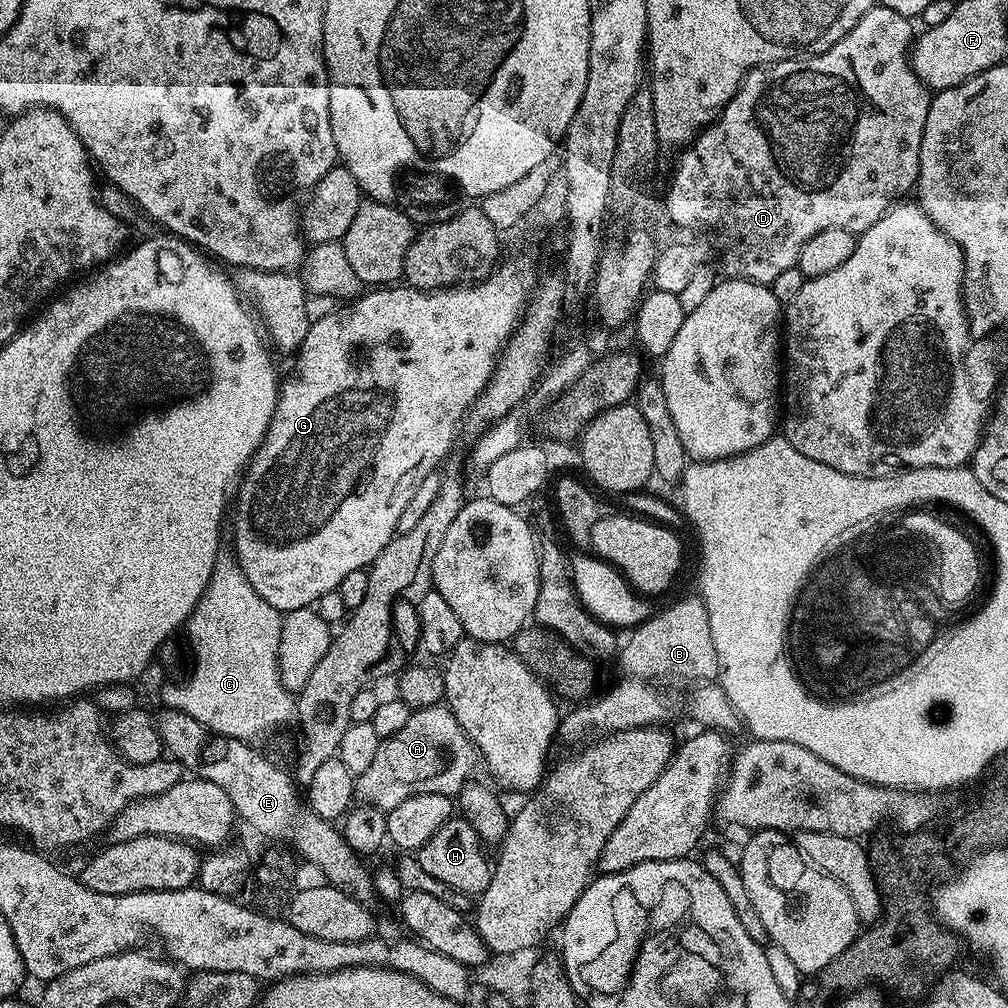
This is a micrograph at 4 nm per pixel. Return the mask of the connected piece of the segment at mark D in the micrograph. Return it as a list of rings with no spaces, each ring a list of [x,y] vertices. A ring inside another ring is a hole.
[[[873,6],[862,14],[858,26],[846,34],[830,50],[817,56],[801,56],[794,60],[779,60],[776,64],[765,64],[763,68],[752,68],[744,75],[740,89],[730,98],[730,102],[722,109],[719,116],[679,153],[680,161],[672,172],[672,185],[664,196],[664,208],[668,216],[680,228],[689,228],[692,232],[709,232],[712,244],[720,251],[720,268],[725,277],[734,280],[753,280],[759,284],[771,286],[774,278],[786,270],[796,267],[798,254],[802,254],[802,246],[818,230],[826,230],[830,226],[842,226],[842,230],[861,233],[878,218],[882,218],[885,210],[892,207],[901,198],[913,191],[920,173],[920,151],[922,150],[922,134],[926,130],[926,114],[930,103],[929,89],[916,77],[910,63],[910,49],[914,43],[913,21],[909,17],[898,14],[889,8]]]

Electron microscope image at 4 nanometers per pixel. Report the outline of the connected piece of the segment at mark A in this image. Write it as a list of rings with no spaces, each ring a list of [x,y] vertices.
[[[443,703],[426,706],[424,709],[413,711],[410,722],[398,730],[390,738],[380,741],[378,754],[374,762],[366,770],[366,774],[355,777],[355,799],[362,804],[369,804],[381,808],[387,813],[392,808],[397,808],[406,798],[414,794],[442,794],[453,798],[459,797],[464,785],[473,779],[472,771],[478,768],[478,753],[472,740],[462,726],[458,726],[458,718],[454,718],[451,708]]]

